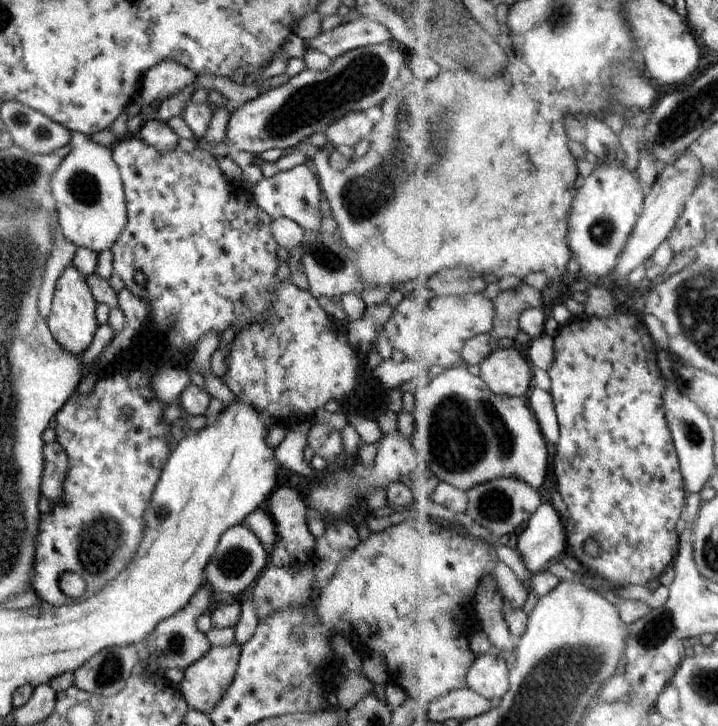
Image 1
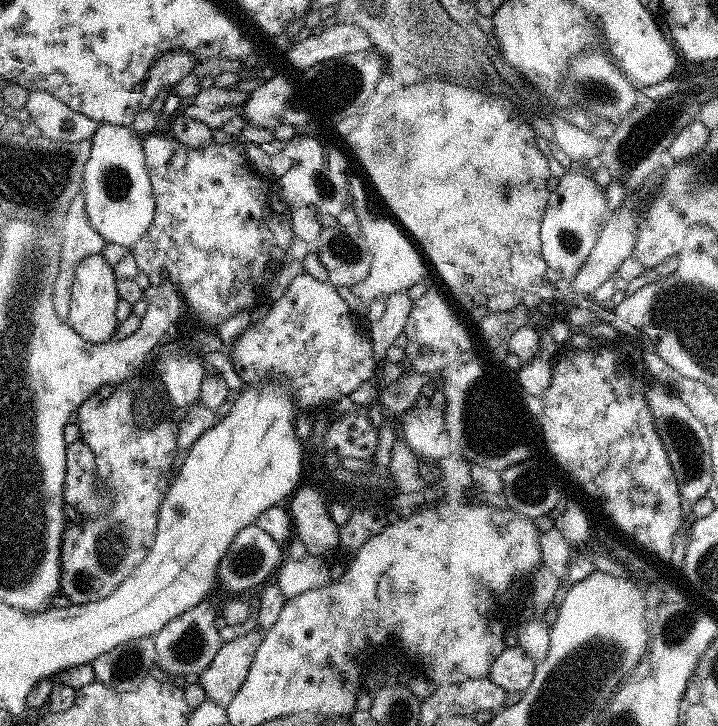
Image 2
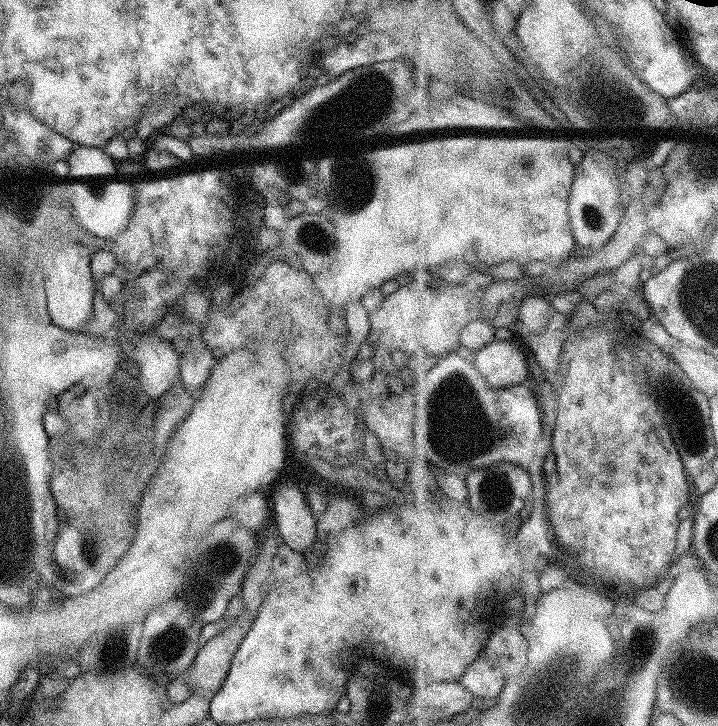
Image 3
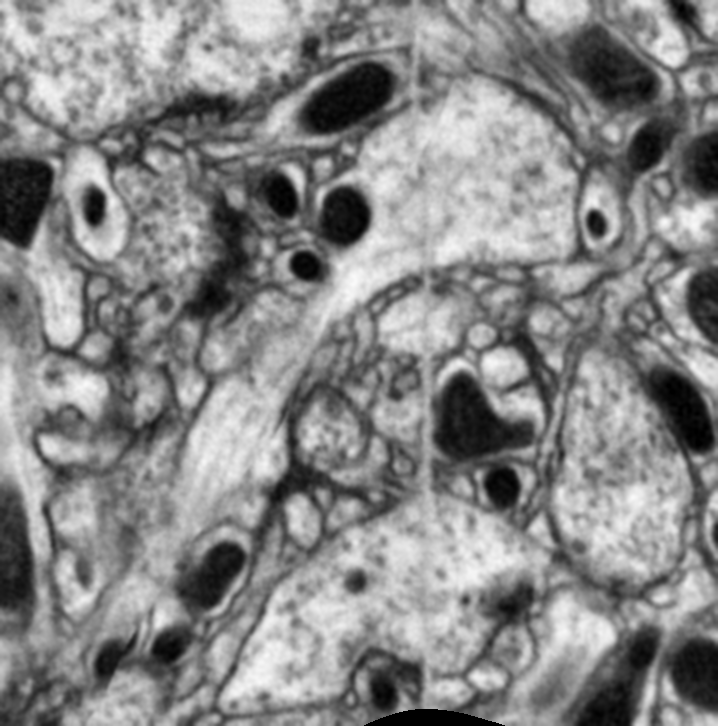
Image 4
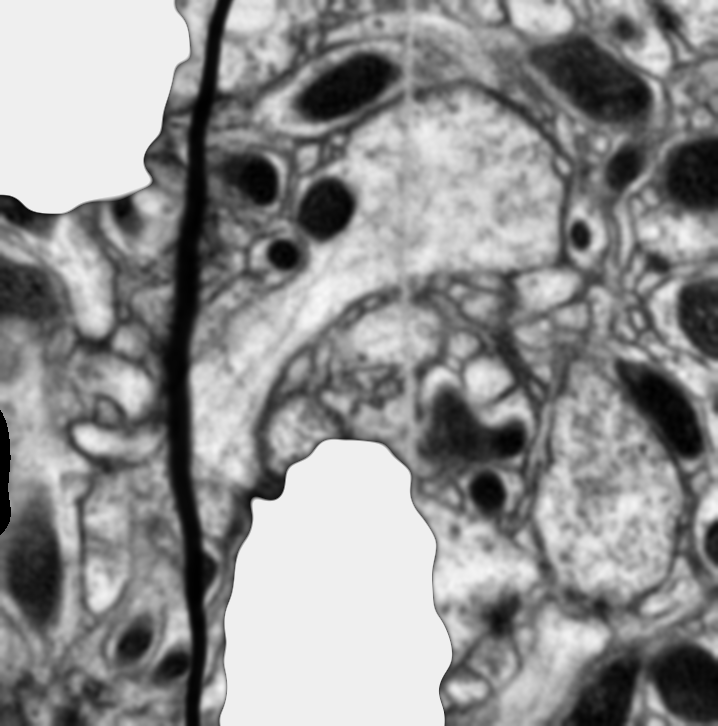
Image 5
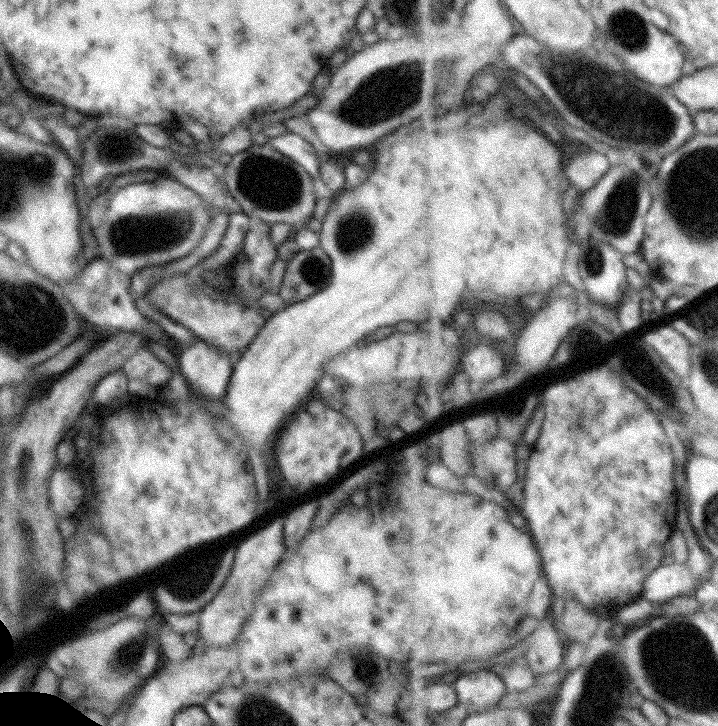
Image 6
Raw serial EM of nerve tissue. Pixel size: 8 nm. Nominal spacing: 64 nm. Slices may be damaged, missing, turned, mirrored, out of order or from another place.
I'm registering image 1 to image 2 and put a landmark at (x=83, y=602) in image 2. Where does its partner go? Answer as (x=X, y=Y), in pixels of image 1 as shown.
(x=67, y=602)

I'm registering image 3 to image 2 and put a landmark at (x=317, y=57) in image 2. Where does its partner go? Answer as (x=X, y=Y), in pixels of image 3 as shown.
(x=349, y=64)

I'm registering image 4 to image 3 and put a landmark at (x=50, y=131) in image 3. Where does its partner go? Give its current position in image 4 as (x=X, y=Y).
(x=44, y=128)

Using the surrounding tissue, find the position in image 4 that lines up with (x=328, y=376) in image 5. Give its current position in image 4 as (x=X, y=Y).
(x=351, y=367)

